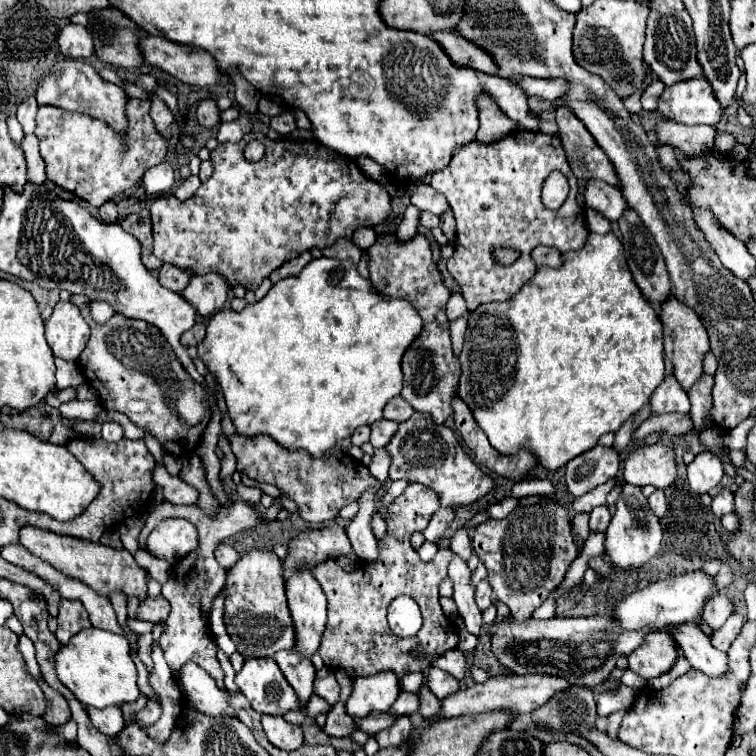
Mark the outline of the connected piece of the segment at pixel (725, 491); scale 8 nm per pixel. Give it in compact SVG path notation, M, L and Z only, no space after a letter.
M722 488L720 494L714 496L714 500L712 500L712 512L714 512L714 516L722 518L724 514L732 512L732 508L734 508L734 494L730 488Z

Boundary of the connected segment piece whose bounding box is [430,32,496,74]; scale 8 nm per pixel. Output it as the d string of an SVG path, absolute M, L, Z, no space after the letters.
M432 32L430 38L446 52L446 56L456 66L468 66L484 74L496 74L496 66L480 48L472 48L466 40L460 40L460 36L452 36L452 32Z

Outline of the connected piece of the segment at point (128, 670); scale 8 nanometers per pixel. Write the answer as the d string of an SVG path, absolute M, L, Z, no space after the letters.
M88 628L72 636L68 646L56 652L56 672L60 682L84 704L94 708L120 706L124 702L136 702L140 696L136 678L136 664L130 656L130 644L124 636L110 634L98 628Z

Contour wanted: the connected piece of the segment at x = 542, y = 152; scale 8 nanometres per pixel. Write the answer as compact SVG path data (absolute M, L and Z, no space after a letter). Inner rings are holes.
M518 130L518 132L510 132L506 138L502 138L498 142L492 142L492 144L470 142L452 156L452 160L446 168L434 172L430 184L432 184L434 190L438 190L446 196L446 200L448 200L452 212L454 212L454 218L456 218L454 256L448 260L448 272L458 282L460 294L466 300L468 312L474 312L480 304L510 300L538 270L538 266L534 264L534 260L530 256L530 252L536 246L554 246L562 252L580 250L584 246L588 234L590 234L588 226L586 226L584 210L576 204L576 194L578 194L576 176L572 174L572 170L566 162L566 154L564 154L564 148L562 148L558 136ZM554 170L562 172L568 178L570 194L558 210L548 210L548 208L544 208L544 204L540 200L540 190L542 190L542 182ZM494 244L516 248L522 254L512 266L500 266L492 258L492 246Z

